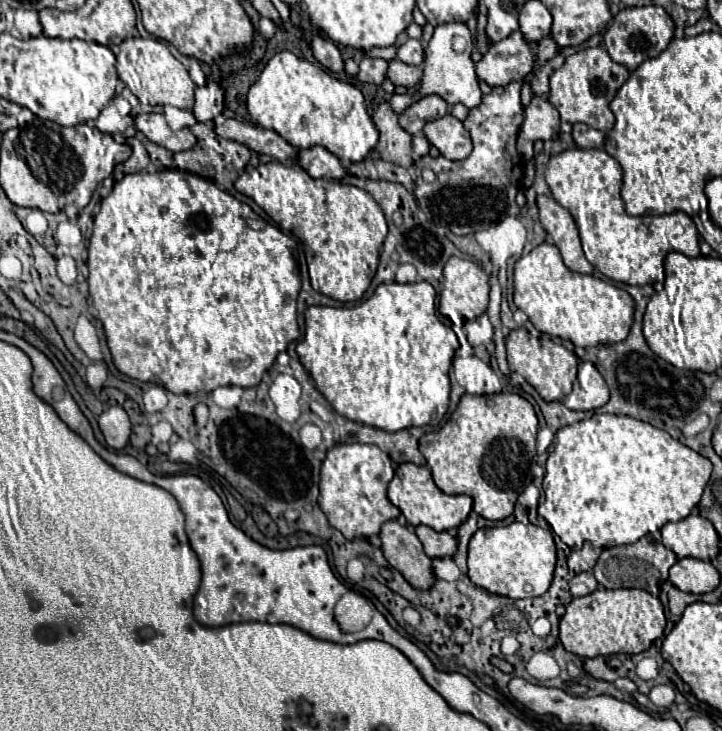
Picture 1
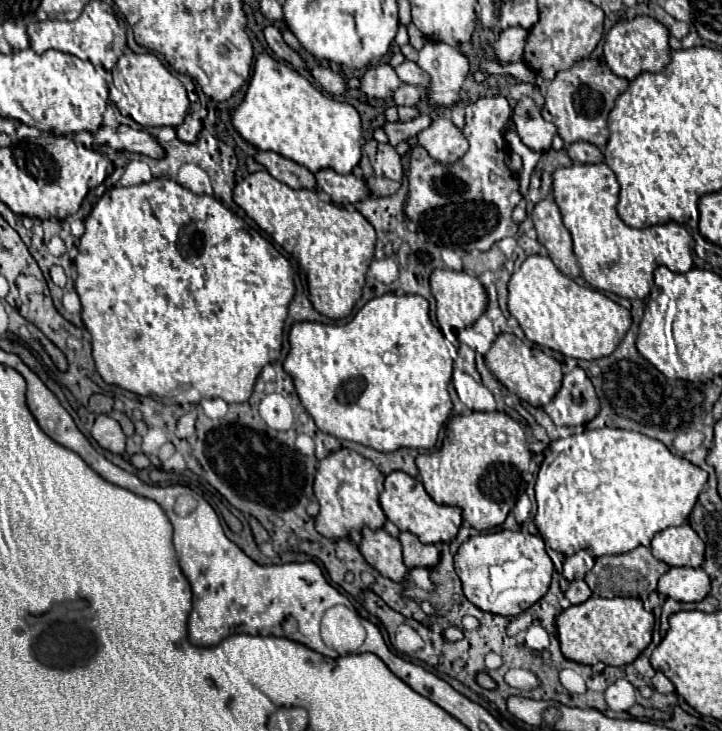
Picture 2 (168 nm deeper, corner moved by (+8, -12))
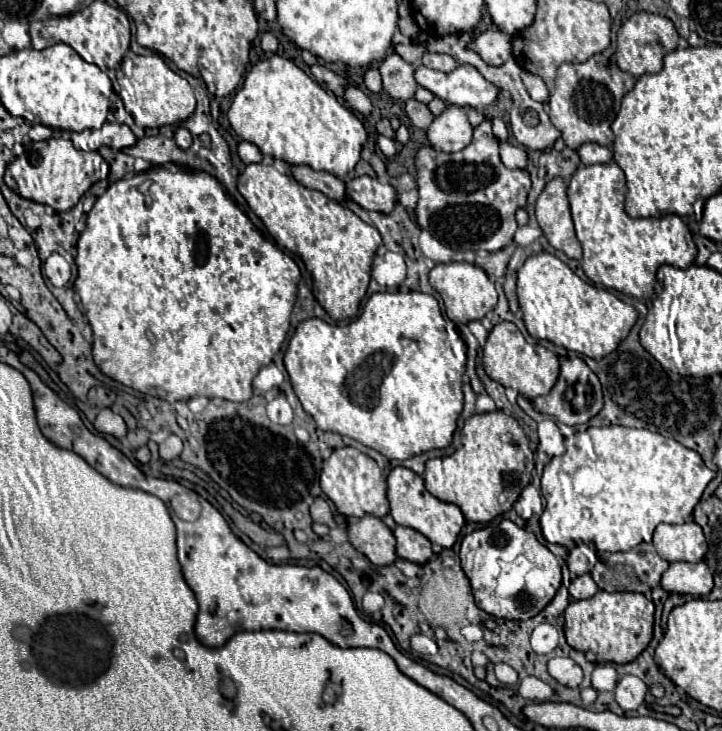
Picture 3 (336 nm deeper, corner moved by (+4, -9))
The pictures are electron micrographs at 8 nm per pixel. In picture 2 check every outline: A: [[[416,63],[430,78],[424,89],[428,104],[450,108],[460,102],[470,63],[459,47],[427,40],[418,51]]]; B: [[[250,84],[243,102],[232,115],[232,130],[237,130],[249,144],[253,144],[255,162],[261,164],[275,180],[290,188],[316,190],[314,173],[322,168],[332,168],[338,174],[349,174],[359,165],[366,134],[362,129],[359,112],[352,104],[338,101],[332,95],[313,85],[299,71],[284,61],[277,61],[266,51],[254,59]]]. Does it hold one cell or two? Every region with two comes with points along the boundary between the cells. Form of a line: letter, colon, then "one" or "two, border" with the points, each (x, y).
A: one
B: two, border (254, 150), (270, 149), (276, 151), (304, 165), (313, 173)

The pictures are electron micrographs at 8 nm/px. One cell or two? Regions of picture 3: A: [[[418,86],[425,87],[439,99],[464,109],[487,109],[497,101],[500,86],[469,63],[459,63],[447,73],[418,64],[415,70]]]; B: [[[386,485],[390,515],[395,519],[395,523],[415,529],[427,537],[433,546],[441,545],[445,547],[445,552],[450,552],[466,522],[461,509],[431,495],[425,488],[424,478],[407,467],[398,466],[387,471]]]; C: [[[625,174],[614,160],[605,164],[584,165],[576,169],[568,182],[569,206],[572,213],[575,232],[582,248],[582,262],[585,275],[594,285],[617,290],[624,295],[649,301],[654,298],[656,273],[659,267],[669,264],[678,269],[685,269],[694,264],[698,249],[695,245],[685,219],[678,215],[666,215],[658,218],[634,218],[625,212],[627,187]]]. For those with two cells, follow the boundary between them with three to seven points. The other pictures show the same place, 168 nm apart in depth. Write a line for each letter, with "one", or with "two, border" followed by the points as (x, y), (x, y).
A: one
B: one
C: one

